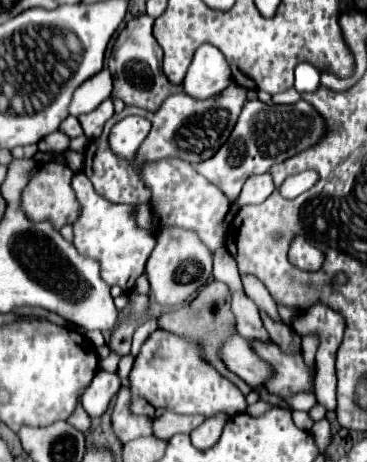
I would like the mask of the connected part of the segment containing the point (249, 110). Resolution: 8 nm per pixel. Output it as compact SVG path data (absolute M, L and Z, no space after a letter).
M255 98L245 104L245 110L241 112L239 122L223 148L213 158L199 162L195 170L203 174L211 184L215 184L229 198L231 204L235 204L249 176L265 174L273 164L303 152L309 144L315 144L321 138L323 130L325 124L317 116L315 108L305 100L299 100L293 106L279 106L273 102L265 104Z

